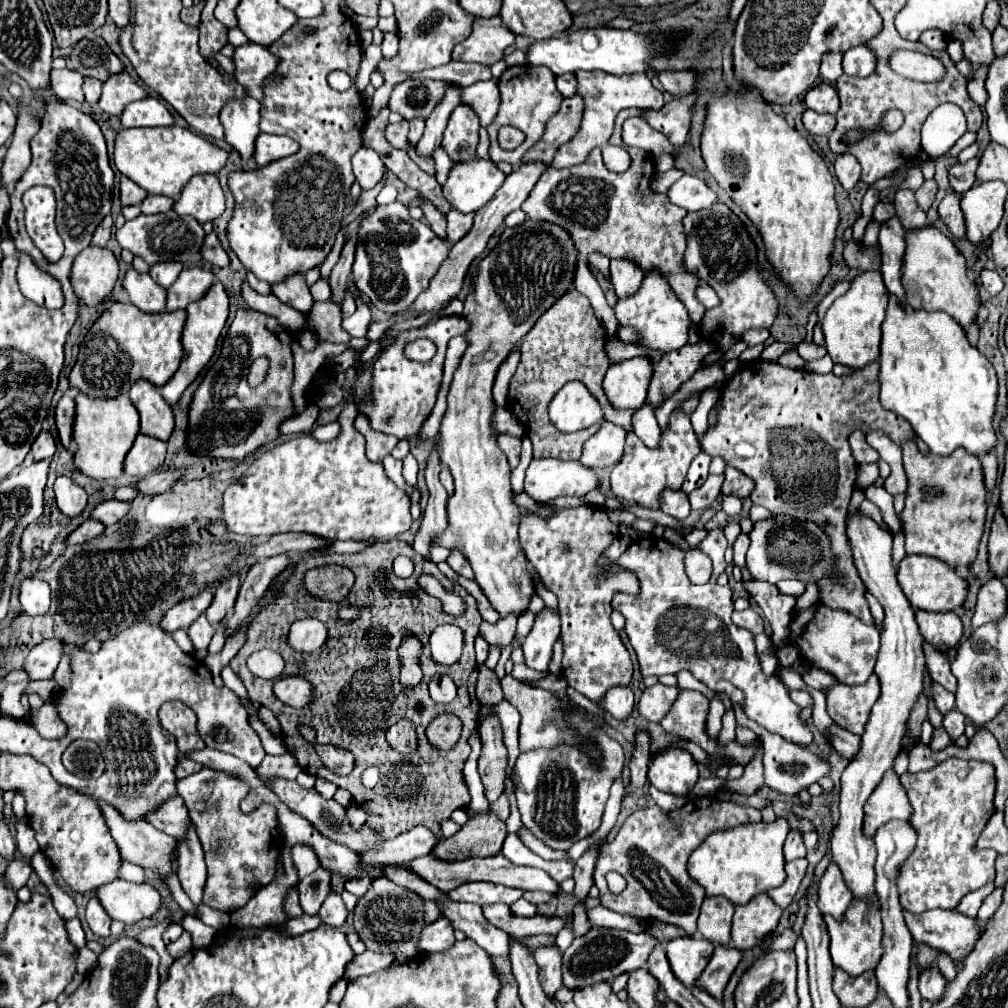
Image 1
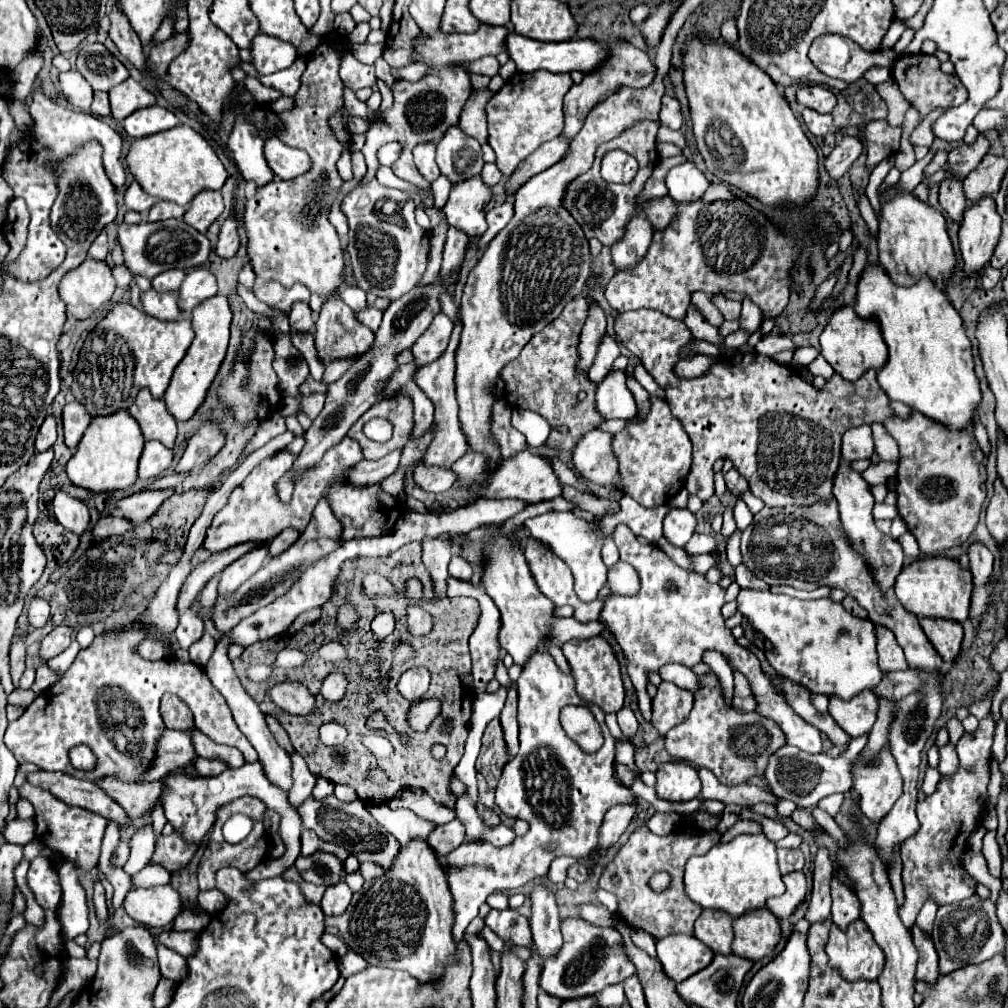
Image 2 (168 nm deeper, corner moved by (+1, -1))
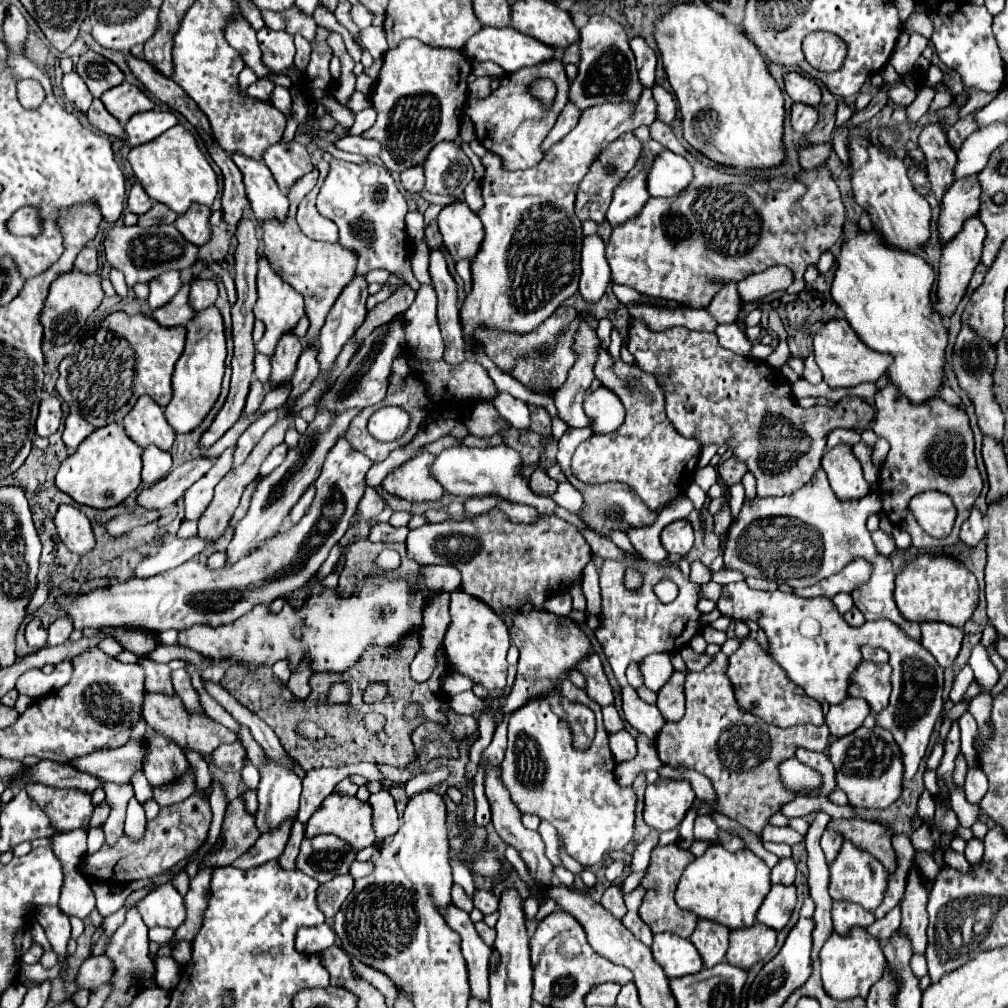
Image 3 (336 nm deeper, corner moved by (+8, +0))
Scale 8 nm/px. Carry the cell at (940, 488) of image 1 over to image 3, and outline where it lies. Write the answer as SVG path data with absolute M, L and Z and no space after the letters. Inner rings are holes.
M887 385L879 391L875 405L877 405L877 415L875 415L873 431L877 437L887 439L891 445L891 451L879 475L883 511L887 513L889 521L895 527L911 535L913 547L917 549L955 545L959 541L959 527L963 519L971 515L975 499L983 489L983 479L975 461L973 431L969 427L967 413L959 407L951 407L943 399L931 399L925 405L911 405L893 385ZM951 473L957 473L957 475L951 475ZM923 491L941 491L953 499L957 507L957 521L949 537L945 539L929 537L919 527L911 511L907 511L911 497Z

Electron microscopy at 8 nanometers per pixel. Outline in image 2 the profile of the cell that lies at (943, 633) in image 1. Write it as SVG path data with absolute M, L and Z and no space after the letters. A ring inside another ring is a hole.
M920 618L922 630L934 644L936 652L942 656L944 662L954 662L962 648L964 628L958 622L942 620L942 618Z

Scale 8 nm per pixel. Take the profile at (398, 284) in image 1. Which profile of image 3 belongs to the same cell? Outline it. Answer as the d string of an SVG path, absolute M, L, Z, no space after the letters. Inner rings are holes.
M339 159L331 161L331 171L319 191L317 211L339 227L339 243L359 255L357 273L385 269L403 281L411 271L411 241L407 237L407 201L395 187L391 173L379 163L355 165Z

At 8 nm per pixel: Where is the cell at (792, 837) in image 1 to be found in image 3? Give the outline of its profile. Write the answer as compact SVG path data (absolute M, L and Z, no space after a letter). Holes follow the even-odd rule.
M791 857L787 859L779 859L779 863L771 869L771 881L773 883L793 883L795 881L795 861Z

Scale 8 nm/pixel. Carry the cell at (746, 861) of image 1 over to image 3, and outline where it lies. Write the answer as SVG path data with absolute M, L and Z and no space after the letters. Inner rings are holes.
M711 845L683 871L677 885L675 901L681 909L691 911L697 917L727 925L729 929L751 927L755 923L757 909L761 907L765 895L771 891L769 873L771 869L765 865L765 861L749 849L729 853L721 845Z

